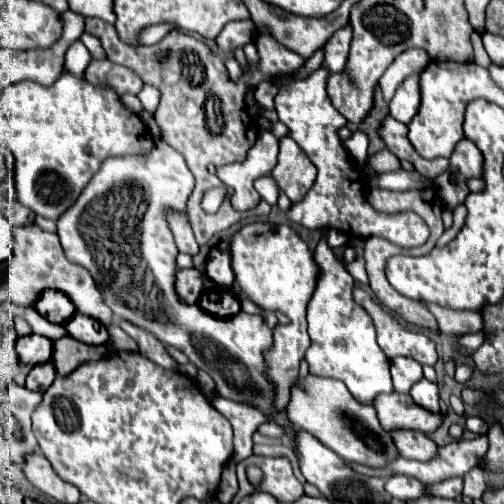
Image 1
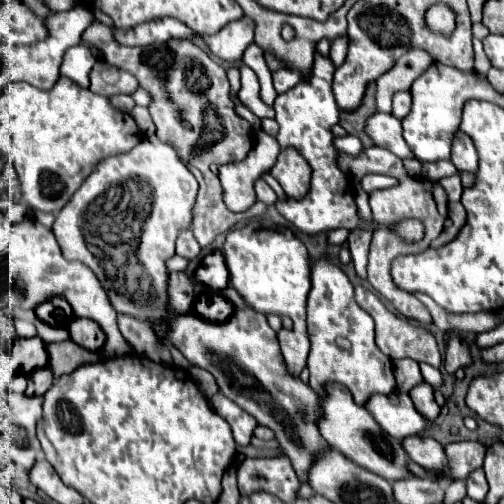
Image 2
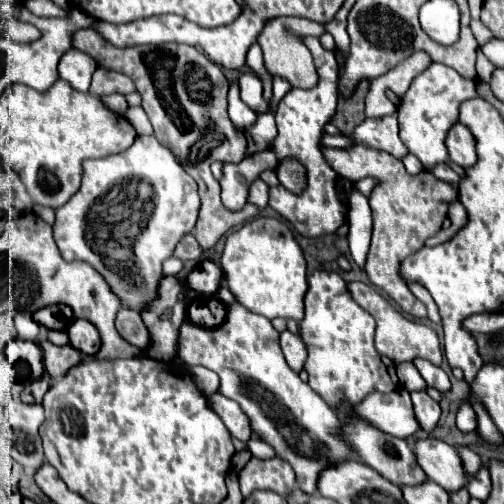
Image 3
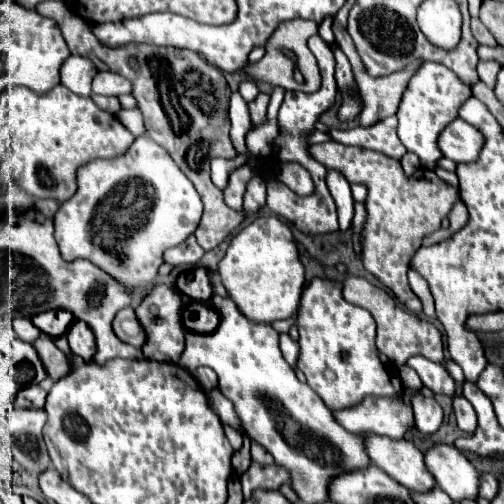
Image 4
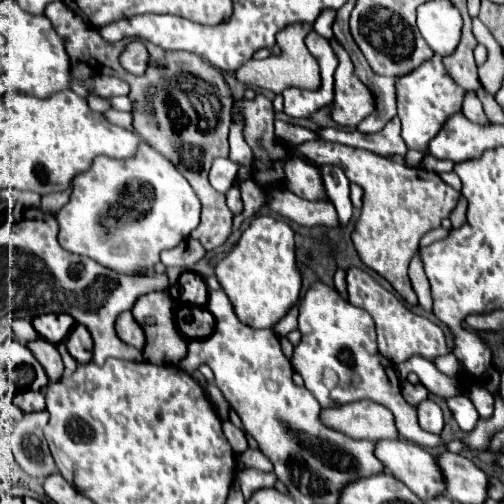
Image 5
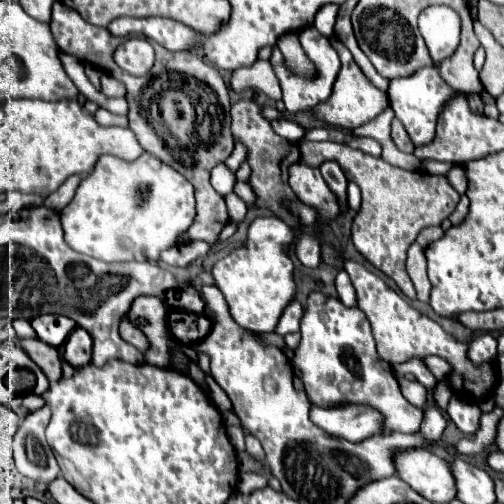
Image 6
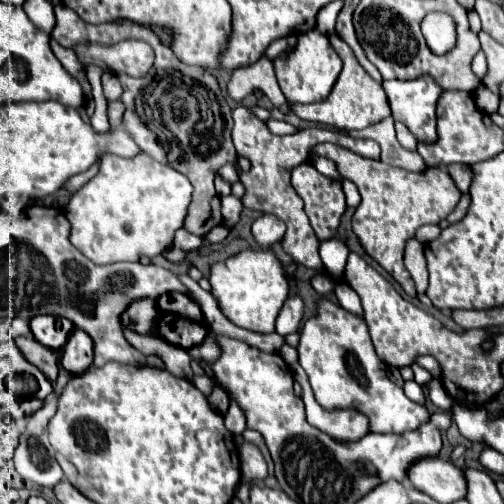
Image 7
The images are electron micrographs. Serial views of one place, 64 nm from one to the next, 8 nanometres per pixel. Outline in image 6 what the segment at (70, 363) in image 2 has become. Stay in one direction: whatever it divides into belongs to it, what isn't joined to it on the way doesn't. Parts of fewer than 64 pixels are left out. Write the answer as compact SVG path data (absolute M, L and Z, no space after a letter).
M32 338L32 340L28 340L28 342L30 342L32 346L26 348L26 354L40 366L40 370L48 376L50 382L58 382L58 380L60 380L60 374L62 374L58 350L52 348L52 346L48 346L48 344L44 344L44 342L38 340L38 338Z

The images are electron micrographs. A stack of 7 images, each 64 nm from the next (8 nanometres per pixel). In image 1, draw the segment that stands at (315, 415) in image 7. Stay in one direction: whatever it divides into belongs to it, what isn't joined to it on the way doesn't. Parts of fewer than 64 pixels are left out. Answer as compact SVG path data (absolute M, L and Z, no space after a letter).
M380 394L374 398L372 406L376 408L378 420L386 432L416 430L428 434L434 432L442 422L440 414L432 414L420 408L408 394Z

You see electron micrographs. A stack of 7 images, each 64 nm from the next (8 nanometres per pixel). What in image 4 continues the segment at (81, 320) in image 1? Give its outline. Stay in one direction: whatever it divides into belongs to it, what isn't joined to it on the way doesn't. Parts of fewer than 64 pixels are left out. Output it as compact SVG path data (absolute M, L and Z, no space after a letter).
M76 320L66 336L68 336L68 342L70 342L70 350L76 356L80 356L86 362L90 362L94 358L96 342L94 342L94 336L92 336L92 330L88 328L88 324Z

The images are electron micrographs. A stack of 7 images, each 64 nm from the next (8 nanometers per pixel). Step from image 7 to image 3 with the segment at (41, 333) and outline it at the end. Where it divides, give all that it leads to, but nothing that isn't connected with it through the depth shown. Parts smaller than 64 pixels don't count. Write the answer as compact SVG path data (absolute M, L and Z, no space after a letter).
M52 306L52 308L42 308L40 312L34 314L34 320L48 328L48 330L66 330L66 324L72 322L72 310L68 306Z

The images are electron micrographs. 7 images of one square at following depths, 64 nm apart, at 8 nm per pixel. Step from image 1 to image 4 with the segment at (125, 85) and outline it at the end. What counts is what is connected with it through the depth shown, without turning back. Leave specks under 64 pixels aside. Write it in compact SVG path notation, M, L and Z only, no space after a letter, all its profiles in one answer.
M98 72L92 82L92 92L94 94L104 94L104 96L120 96L120 94L130 94L132 84L114 72Z

